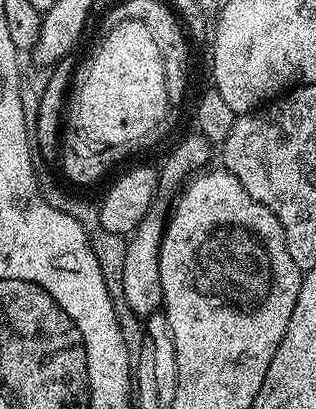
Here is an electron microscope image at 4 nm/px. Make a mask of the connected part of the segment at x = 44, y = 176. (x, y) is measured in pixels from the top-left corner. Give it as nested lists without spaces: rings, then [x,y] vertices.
[[[38,70],[42,71],[36,71],[32,74],[29,72],[21,83],[21,100],[23,102],[24,121],[27,126],[26,134],[28,135],[29,151],[32,153],[33,175],[37,179],[41,196],[44,197],[44,201],[48,202],[48,205],[51,205],[51,207],[61,212],[68,213],[68,215],[72,216],[74,219],[79,219],[83,227],[94,230],[89,232],[90,248],[92,249],[92,253],[96,255],[96,261],[100,265],[100,273],[104,273],[104,285],[108,289],[108,293],[114,302],[116,317],[120,325],[120,333],[124,337],[126,350],[131,353],[137,353],[140,349],[140,345],[144,341],[144,319],[143,316],[132,313],[132,309],[128,309],[128,301],[124,297],[124,253],[126,252],[126,239],[116,233],[108,233],[104,228],[98,226],[98,212],[93,207],[93,204],[91,203],[90,205],[88,202],[70,195],[68,192],[64,191],[52,177],[38,147],[37,135],[38,117],[42,109],[44,97],[50,85],[50,75],[46,72],[49,70]]]

